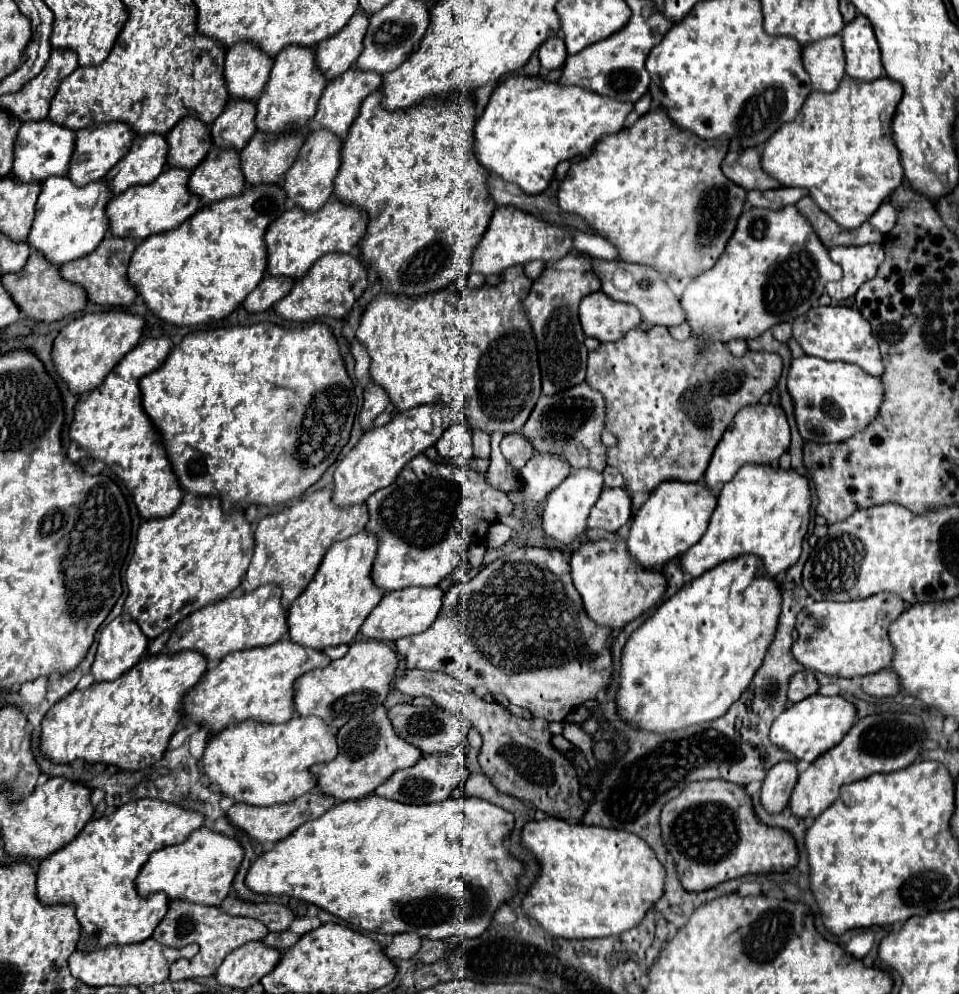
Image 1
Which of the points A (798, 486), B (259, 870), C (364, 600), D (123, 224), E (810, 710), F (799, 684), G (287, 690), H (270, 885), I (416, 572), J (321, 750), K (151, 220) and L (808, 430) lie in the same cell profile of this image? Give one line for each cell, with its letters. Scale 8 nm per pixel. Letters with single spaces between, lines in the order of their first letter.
A
B H
C
D K
E
F
G
I
J
L

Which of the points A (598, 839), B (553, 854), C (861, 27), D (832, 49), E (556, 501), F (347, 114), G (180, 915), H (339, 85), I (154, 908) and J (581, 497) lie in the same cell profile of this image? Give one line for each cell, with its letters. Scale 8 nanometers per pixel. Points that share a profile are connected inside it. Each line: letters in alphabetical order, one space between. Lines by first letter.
A B
C
D
E J
F H
G
I

